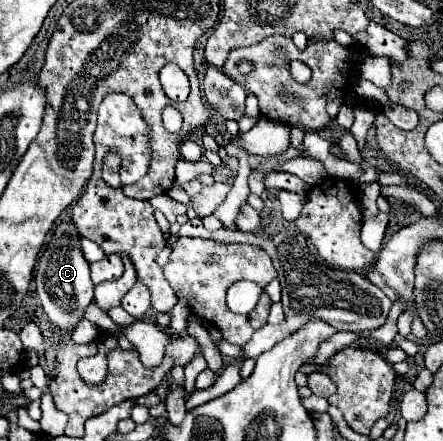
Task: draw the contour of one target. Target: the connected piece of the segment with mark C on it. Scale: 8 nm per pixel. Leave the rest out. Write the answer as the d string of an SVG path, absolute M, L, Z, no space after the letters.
M67 219L67 221L59 221L59 223L55 225L53 235L51 235L51 239L49 239L43 255L39 257L39 265L37 265L37 269L35 269L37 295L39 295L41 303L43 303L45 313L49 315L49 319L51 319L51 323L53 323L55 327L67 329L67 331L71 331L71 329L77 327L77 323L83 319L85 307L93 301L93 281L91 281L91 277L89 277L89 263L87 263L87 259L83 257L79 239L81 239L81 235L79 235L77 227L73 227L73 223L69 223L69 219Z

